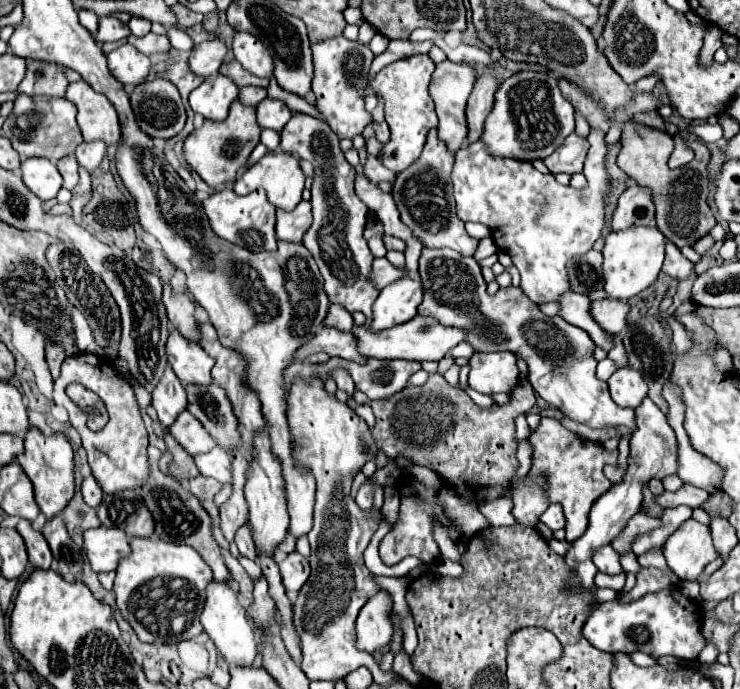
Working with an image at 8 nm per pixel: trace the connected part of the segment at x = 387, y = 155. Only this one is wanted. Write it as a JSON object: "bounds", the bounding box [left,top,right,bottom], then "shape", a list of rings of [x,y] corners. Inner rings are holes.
{"bounds":[372,55,438,173],"shape":[[[412,55],[386,65],[372,81],[372,89],[384,97],[386,123],[390,127],[390,139],[382,145],[378,159],[386,169],[394,173],[404,171],[408,165],[412,165],[418,159],[426,143],[428,129],[438,125],[438,117],[434,113],[434,101],[430,99],[428,93],[428,83],[432,73],[434,73],[434,63],[430,61],[428,55]]]}

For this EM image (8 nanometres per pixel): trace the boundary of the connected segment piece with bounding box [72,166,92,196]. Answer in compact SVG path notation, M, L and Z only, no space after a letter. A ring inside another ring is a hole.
M81 166L79 167L79 176L78 185L72 191L73 196L77 193L89 193L91 191L91 175Z

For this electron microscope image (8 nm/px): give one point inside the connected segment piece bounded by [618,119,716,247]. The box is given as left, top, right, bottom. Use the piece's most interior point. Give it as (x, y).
(681, 195)

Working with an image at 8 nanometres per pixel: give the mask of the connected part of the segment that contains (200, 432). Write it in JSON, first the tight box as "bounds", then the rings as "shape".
{"bounds":[170,411,216,455],"shape":[[[182,411],[178,415],[174,425],[170,427],[170,433],[190,455],[208,453],[216,447],[216,441],[210,437],[210,433],[206,433],[202,423],[198,423],[188,411]]]}

